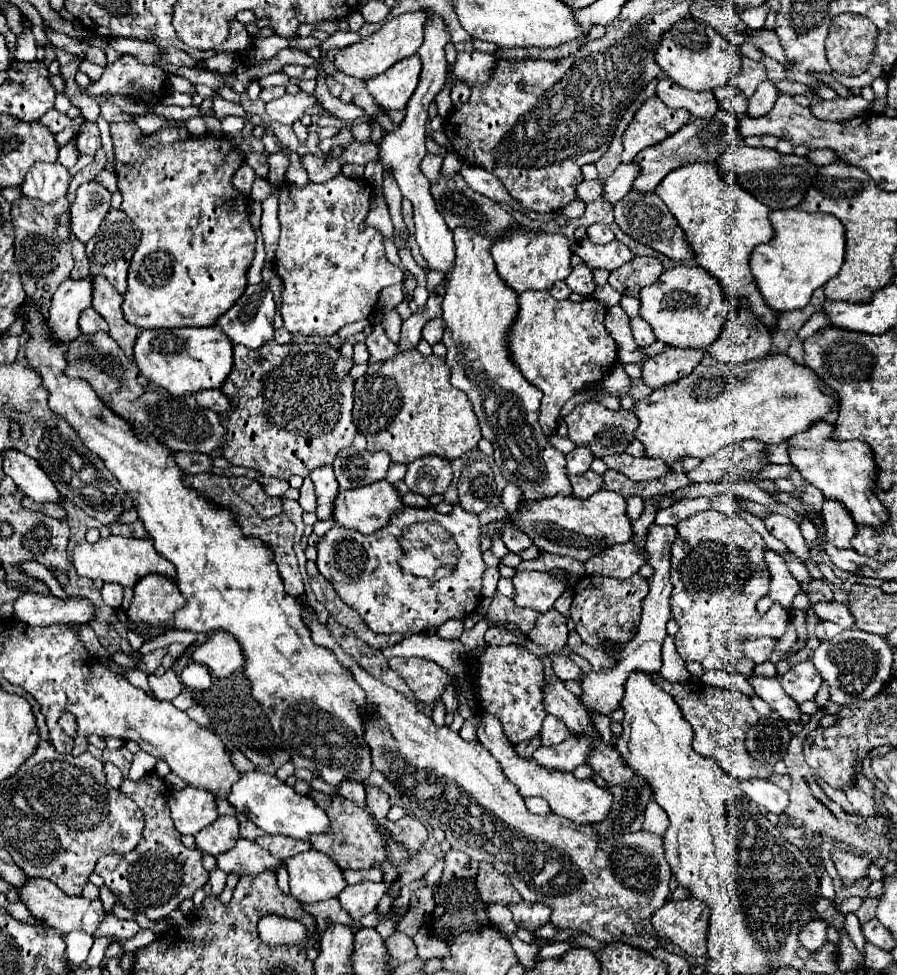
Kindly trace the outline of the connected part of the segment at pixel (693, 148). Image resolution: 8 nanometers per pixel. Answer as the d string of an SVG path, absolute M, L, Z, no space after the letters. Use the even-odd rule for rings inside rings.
M719 108L713 118L691 120L691 122L687 122L687 126L683 126L683 130L677 130L675 134L671 134L671 138L665 138L657 146L649 146L647 150L641 150L635 158L635 162L639 162L639 166L641 166L641 174L635 180L633 188L643 190L643 192L653 192L657 188L657 184L671 170L681 168L685 164L693 164L693 162L715 162L723 152L727 152L727 148L737 146L741 142L743 142L743 136L739 134L737 118L733 114L729 114L727 110Z

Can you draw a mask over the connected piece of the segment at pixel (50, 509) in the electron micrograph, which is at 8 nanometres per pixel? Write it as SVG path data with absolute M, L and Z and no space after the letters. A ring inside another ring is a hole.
M25 498L23 500L23 506L27 506L29 510L35 510L35 512L41 512L41 514L47 514L47 516L53 516L53 518L59 518L59 520L65 520L67 518L67 512L65 508L59 504L59 502L47 502L47 504L35 504L31 502L31 498Z

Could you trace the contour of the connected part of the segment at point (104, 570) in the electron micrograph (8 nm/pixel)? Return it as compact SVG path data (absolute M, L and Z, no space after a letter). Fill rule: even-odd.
M107 536L95 544L81 542L73 548L71 562L79 576L85 576L91 580L101 578L103 582L117 582L129 588L133 588L137 580L147 574L165 574L169 578L175 578L175 566L153 548L151 538L137 540L137 538L125 538L125 536Z

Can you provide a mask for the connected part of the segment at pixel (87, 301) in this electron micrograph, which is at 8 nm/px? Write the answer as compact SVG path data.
M91 278L65 280L51 298L49 338L51 344L69 344L79 338L79 316L91 306Z

